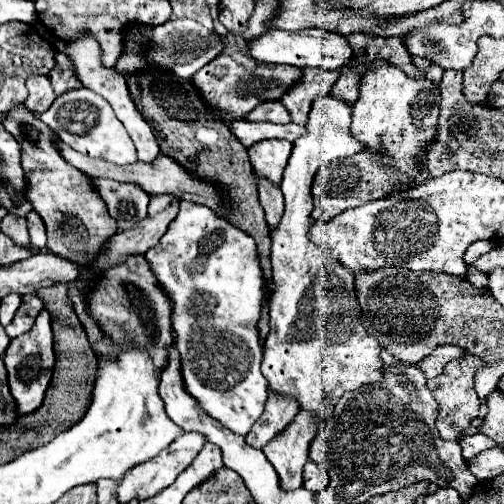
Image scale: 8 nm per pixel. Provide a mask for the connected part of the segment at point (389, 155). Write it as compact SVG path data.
M375 61L375 65L367 65L361 77L359 99L353 105L351 131L367 147L383 151L385 165L395 165L397 169L407 171L411 177L415 177L417 155L423 151L423 143L433 141L437 135L437 117L439 117L439 85L437 83L433 83L427 77L407 77L407 73L403 73L401 69L395 69L395 65L387 65L385 61Z

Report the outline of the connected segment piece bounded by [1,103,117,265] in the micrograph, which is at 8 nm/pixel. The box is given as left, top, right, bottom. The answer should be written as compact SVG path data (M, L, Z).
M19 103L15 109L3 113L1 121L23 149L21 165L27 181L25 195L45 221L47 249L69 261L91 265L105 239L117 231L115 219L109 215L105 201L99 197L93 179L63 161L59 149L55 149L57 137L51 133L49 125L37 117L37 113L31 113L31 109L25 107L25 103Z

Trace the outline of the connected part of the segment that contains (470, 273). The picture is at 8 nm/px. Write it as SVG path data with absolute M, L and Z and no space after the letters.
M468 265L466 279L475 287L483 288L487 287L488 276L487 274L475 269L473 265Z

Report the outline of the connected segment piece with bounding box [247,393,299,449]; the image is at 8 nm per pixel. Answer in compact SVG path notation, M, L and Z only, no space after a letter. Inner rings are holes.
M269 393L263 415L255 421L251 433L247 433L247 445L263 449L263 445L267 445L271 437L277 437L279 433L283 433L283 429L287 429L295 413L299 413L299 405L295 403L295 399Z

